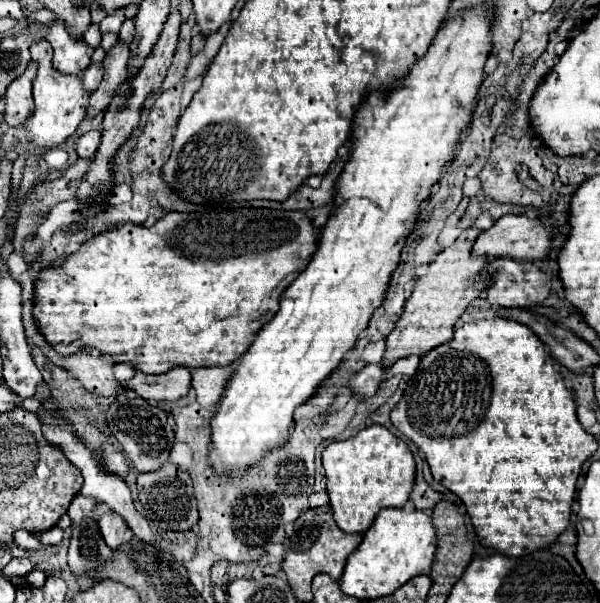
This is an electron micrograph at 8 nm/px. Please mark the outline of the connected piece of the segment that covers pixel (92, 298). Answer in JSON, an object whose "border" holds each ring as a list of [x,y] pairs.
{"border":[[[234,209],[224,211],[222,217],[202,215],[202,213],[166,213],[154,225],[136,225],[136,223],[118,223],[94,235],[90,241],[82,243],[80,249],[64,259],[62,265],[50,265],[40,271],[34,279],[34,321],[42,337],[56,349],[58,355],[68,357],[78,351],[98,349],[102,355],[112,355],[114,363],[132,363],[142,373],[166,373],[172,367],[214,367],[230,365],[238,359],[246,347],[254,341],[254,335],[272,319],[278,311],[282,291],[306,269],[312,253],[316,251],[318,229],[304,215],[304,211],[274,211],[274,209]]]}

